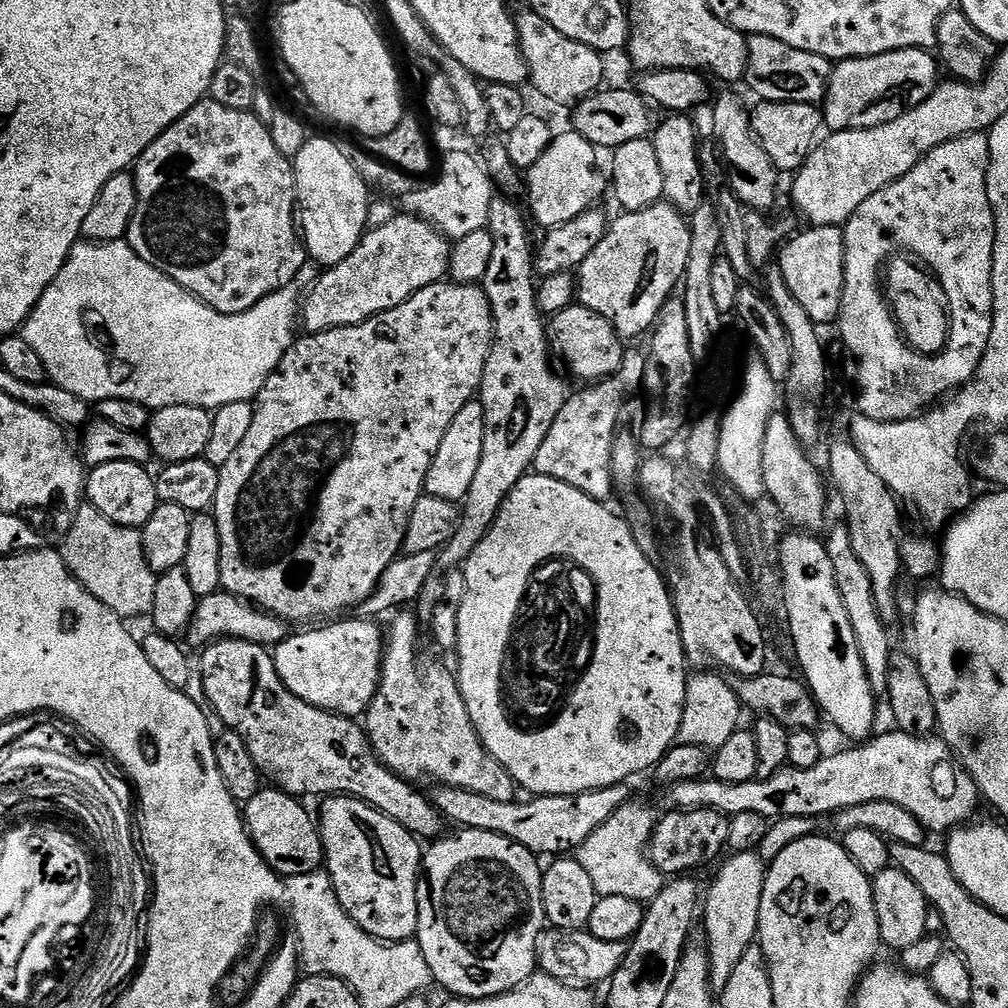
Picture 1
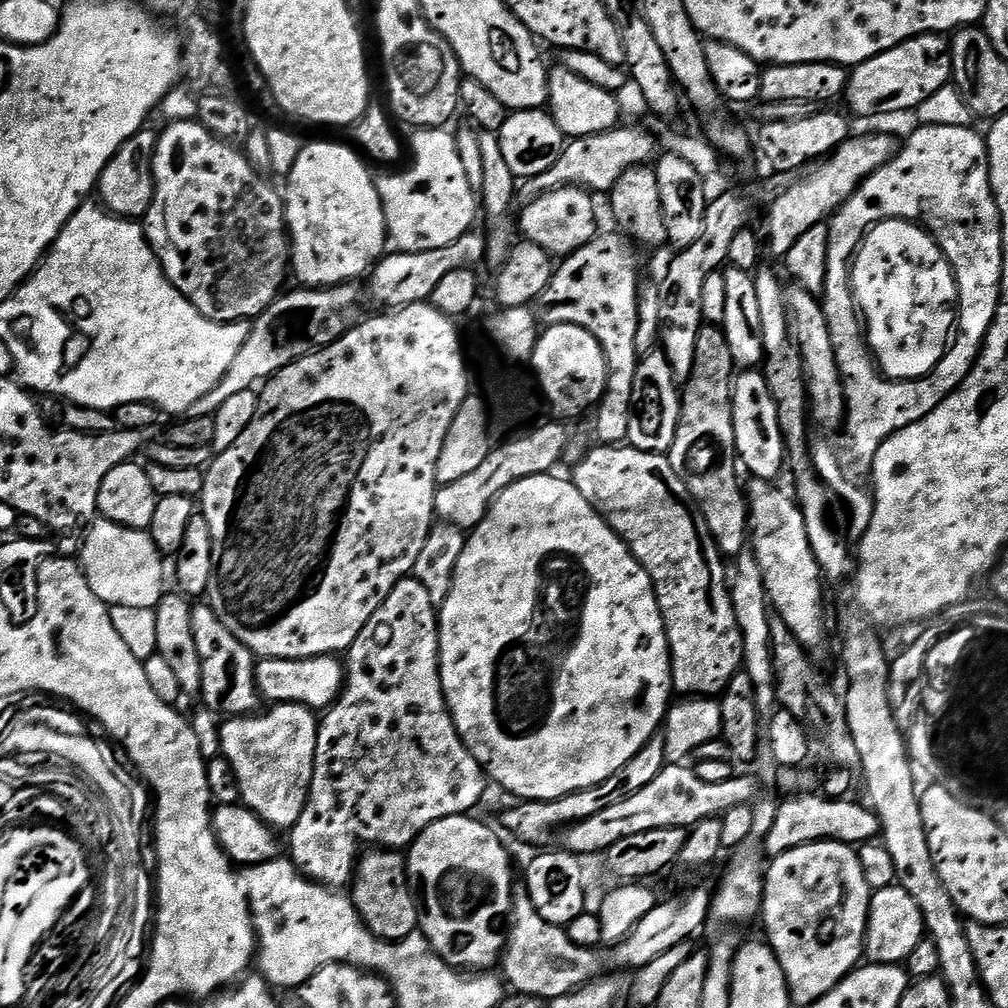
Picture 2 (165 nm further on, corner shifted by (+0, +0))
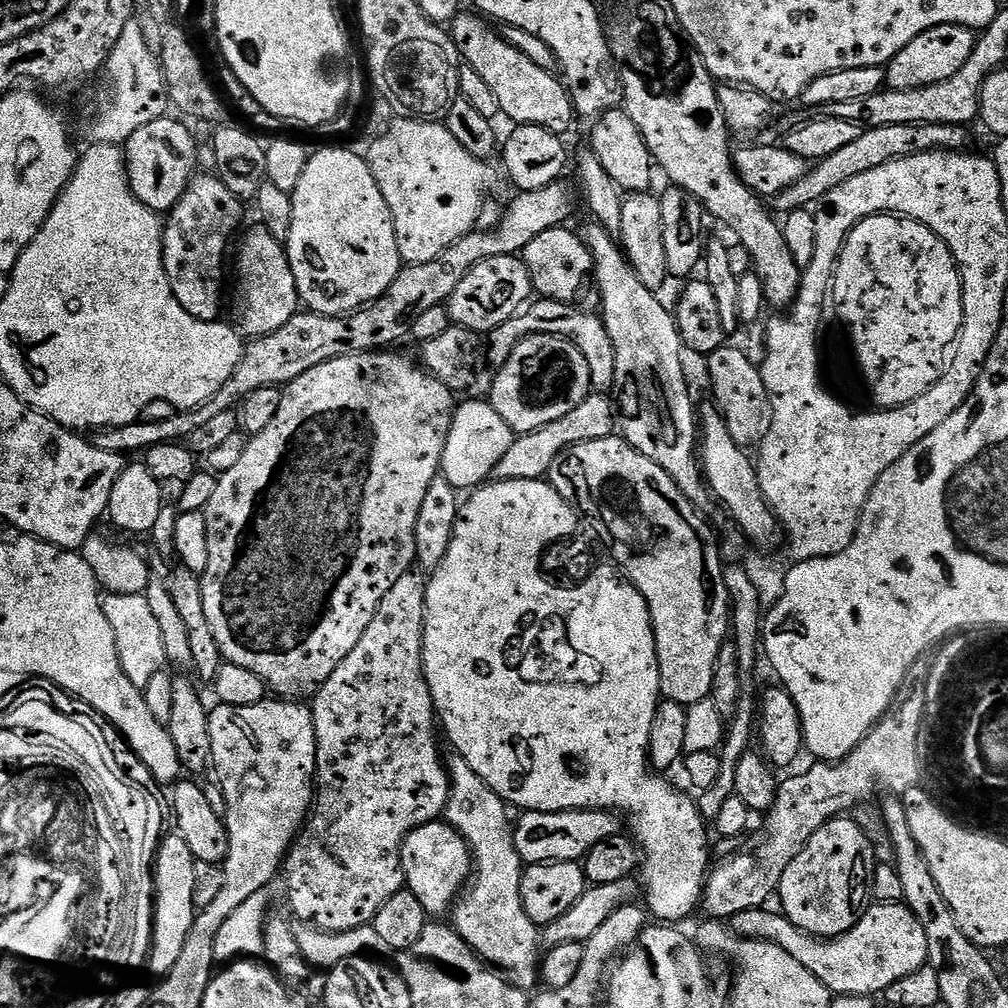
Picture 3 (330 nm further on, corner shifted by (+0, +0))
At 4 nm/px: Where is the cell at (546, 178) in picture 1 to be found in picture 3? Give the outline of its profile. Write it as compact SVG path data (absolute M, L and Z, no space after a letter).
M561 226L538 234L530 246L522 253L524 265L532 279L532 291L545 300L557 300L560 304L588 306L594 300L594 265L592 252L585 244L579 231L571 232L571 227Z

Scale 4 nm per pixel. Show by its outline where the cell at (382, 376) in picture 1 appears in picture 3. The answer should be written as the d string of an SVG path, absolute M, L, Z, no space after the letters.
M400 350L355 352L322 362L322 366L306 370L302 378L294 378L294 382L283 389L274 422L249 439L246 450L242 450L242 458L234 462L231 470L219 473L214 495L204 508L210 538L210 562L206 562L200 585L202 606L206 606L206 622L210 622L210 634L227 663L246 666L246 670L258 674L258 678L262 678L271 691L272 688L276 691L273 693L277 697L297 702L315 697L326 678L338 670L342 658L346 658L346 654L358 646L358 638L366 634L366 626L370 626L374 614L378 614L378 606L382 606L382 598L386 598L394 582L398 582L402 574L413 571L416 564L414 530L418 526L418 510L422 510L422 498L426 498L430 482L440 472L442 450L446 450L446 438L452 425L454 394L415 359L412 361L396 351Z

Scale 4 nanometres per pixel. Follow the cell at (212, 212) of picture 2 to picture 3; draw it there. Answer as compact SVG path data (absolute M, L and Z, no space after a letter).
M196 174L178 198L164 224L164 265L174 290L174 298L199 320L219 321L220 283L224 280L224 255L232 235L241 231L245 201L238 199L216 174Z

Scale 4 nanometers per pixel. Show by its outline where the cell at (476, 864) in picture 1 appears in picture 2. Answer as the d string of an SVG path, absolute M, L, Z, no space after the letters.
M472 814L451 816L450 818L442 818L430 826L426 826L426 830L422 830L422 834L418 834L416 841L407 849L406 863L408 866L408 884L412 887L412 896L416 900L416 918L419 931L424 933L424 937L428 939L432 949L434 949L450 967L457 970L467 970L472 974L484 974L492 970L495 964L497 967L497 965L501 963L504 955L506 929L510 924L512 905L514 903L514 887L512 888L512 860L508 857L507 846L500 841L501 833L499 831L496 833L490 825L483 824L482 821L475 820L474 817L475 815Z

